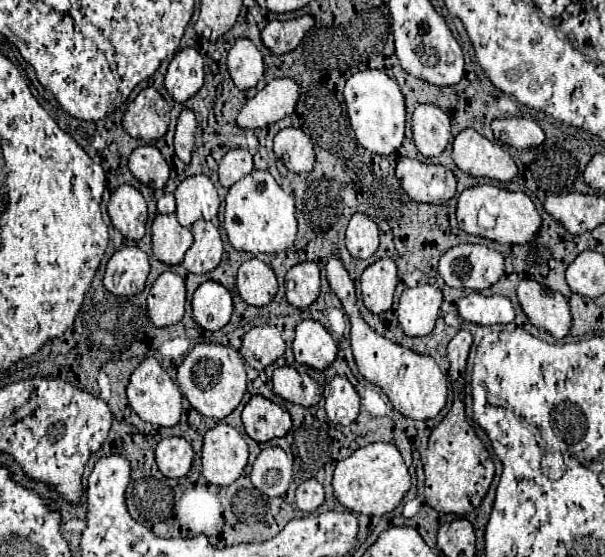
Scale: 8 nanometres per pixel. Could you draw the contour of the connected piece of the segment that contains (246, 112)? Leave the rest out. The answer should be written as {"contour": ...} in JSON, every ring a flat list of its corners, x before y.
{"contour":[[273,79,269,81,253,99,249,99,239,117,237,125,243,129,267,127,285,115,295,111,299,97,299,85,291,79]]}

